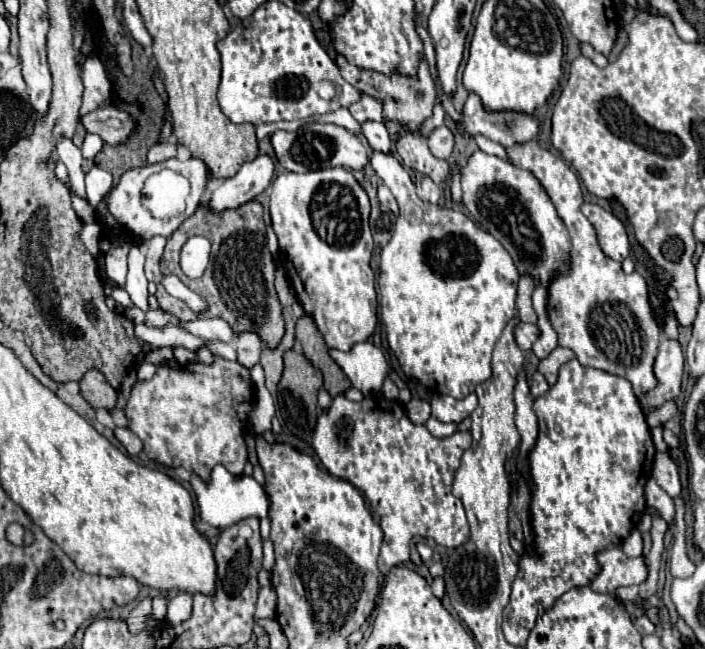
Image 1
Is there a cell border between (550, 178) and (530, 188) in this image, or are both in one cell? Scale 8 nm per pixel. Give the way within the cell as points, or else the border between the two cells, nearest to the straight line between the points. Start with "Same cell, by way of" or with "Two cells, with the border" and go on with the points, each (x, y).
Two cells, with the border (507, 160), (514, 166), (531, 172), (540, 181), (568, 231)

